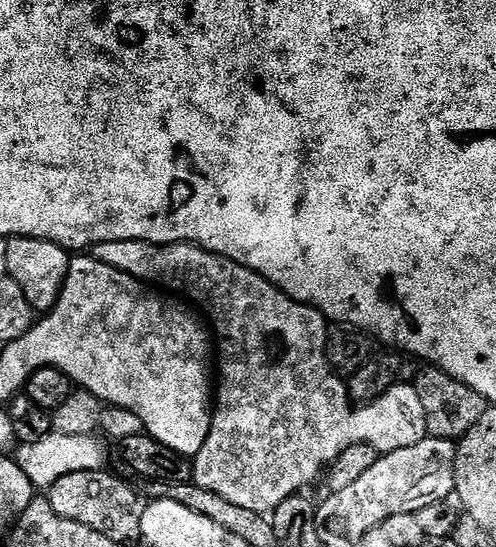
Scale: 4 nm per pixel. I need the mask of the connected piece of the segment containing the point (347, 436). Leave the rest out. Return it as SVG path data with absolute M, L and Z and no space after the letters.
M135 239L99 243L92 246L91 256L150 287L160 287L182 298L190 297L198 305L196 308L209 316L208 324L215 334L215 369L221 374L215 377L213 418L207 443L203 443L197 456L192 458L192 484L203 487L203 491L213 491L235 503L235 507L269 515L279 503L305 491L347 447L370 445L377 454L384 455L403 447L415 447L415 443L425 440L423 403L419 403L412 384L391 387L391 391L379 399L355 407L348 384L329 364L329 354L325 351L329 338L326 317L313 306L294 301L247 266L217 253L208 253L197 245L152 245Z

